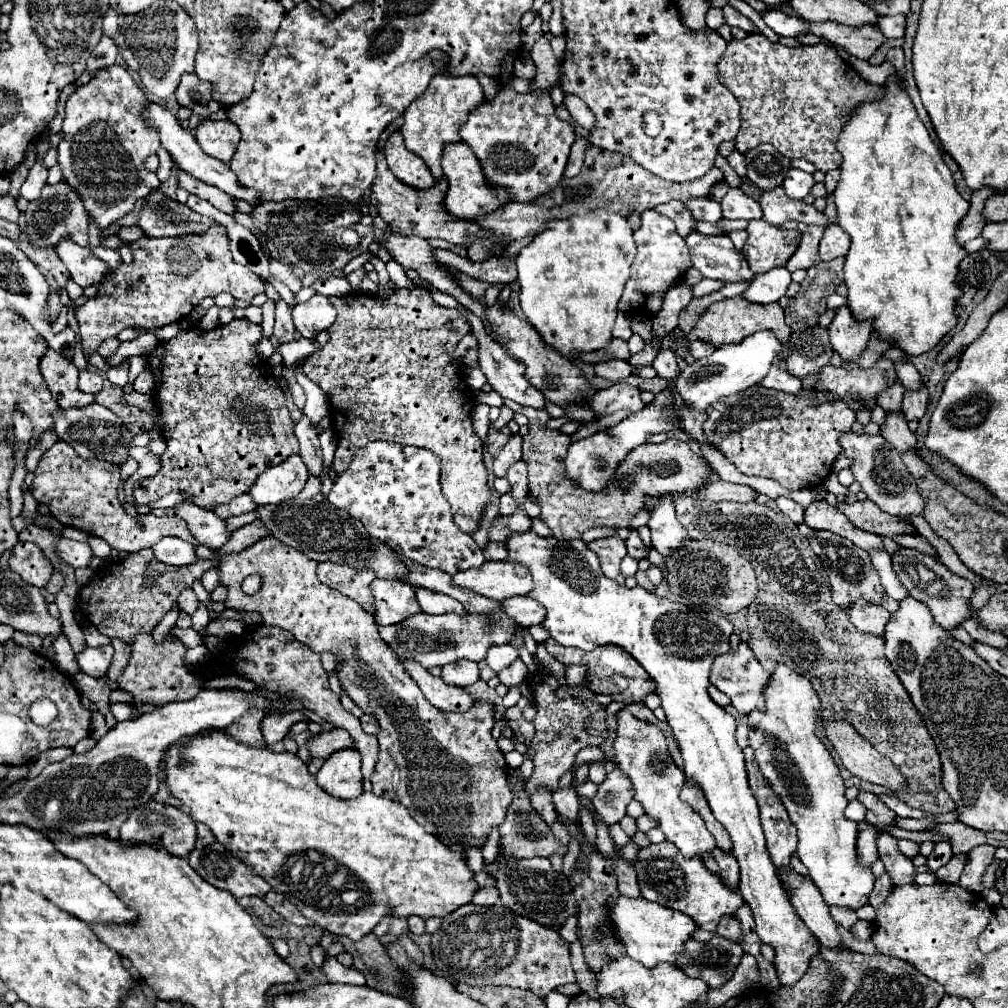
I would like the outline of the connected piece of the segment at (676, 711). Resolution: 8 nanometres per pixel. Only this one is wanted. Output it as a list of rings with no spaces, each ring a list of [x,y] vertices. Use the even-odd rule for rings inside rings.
[[[530,531],[530,533],[512,535],[506,541],[506,545],[508,545],[506,561],[522,563],[530,567],[530,573],[534,577],[534,589],[530,597],[546,607],[548,613],[546,613],[546,621],[542,623],[542,627],[550,631],[552,639],[556,639],[564,647],[578,647],[584,651],[592,651],[600,645],[622,647],[644,667],[644,671],[656,683],[656,695],[662,701],[662,709],[668,717],[668,723],[674,731],[674,737],[678,739],[678,745],[684,757],[686,779],[694,779],[694,783],[700,785],[714,817],[724,825],[724,829],[728,831],[732,839],[732,853],[740,863],[738,893],[744,897],[744,901],[752,909],[752,915],[756,921],[756,933],[762,943],[768,943],[776,951],[774,967],[776,967],[776,975],[780,977],[780,983],[782,985],[796,983],[806,973],[812,957],[816,957],[820,949],[818,949],[816,937],[806,929],[806,925],[802,925],[794,909],[790,909],[786,891],[782,889],[782,883],[778,883],[776,867],[770,861],[766,839],[760,827],[758,803],[748,787],[744,755],[735,739],[736,721],[726,709],[716,705],[706,693],[710,685],[708,681],[710,667],[716,657],[730,651],[730,637],[734,633],[734,625],[718,611],[696,611],[682,603],[674,603],[654,593],[648,593],[644,587],[636,585],[628,589],[626,585],[618,585],[614,579],[608,579],[602,573],[598,555],[590,551],[588,545],[580,539],[562,543],[554,537],[540,537]]]

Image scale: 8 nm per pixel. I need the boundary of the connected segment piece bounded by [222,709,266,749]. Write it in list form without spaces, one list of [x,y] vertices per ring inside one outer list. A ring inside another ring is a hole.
[[[250,709],[248,713],[244,713],[240,719],[236,719],[230,727],[222,729],[228,737],[232,737],[234,741],[242,743],[242,745],[250,745],[250,747],[264,747],[264,737],[262,737],[262,729],[260,723],[264,719],[264,713],[258,709]]]

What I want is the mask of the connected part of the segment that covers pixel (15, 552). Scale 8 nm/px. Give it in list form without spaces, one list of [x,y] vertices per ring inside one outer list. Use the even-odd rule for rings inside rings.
[[[18,541],[12,549],[12,555],[8,559],[8,567],[16,571],[26,583],[42,589],[50,581],[54,567],[52,563],[44,557],[40,547],[34,543],[22,543]]]

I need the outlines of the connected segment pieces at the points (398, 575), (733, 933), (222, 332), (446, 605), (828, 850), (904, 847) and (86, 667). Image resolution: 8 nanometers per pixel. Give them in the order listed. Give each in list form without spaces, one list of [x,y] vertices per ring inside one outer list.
[[[318,497],[316,501],[282,501],[278,505],[264,505],[258,507],[260,521],[270,529],[270,533],[280,539],[282,543],[294,547],[296,551],[302,551],[314,561],[346,561],[348,565],[366,565],[368,569],[374,569],[376,577],[386,579],[402,579],[406,575],[406,567],[396,561],[396,553],[382,545],[380,541],[374,541],[364,525],[356,519],[350,519],[346,511],[336,509],[330,505],[328,499]]]
[[[724,917],[720,921],[720,927],[718,927],[718,933],[732,939],[732,941],[738,941],[740,943],[740,925],[738,925],[738,919],[736,917]]]
[[[232,319],[228,325],[220,325],[220,327],[214,327],[212,331],[202,331],[198,327],[190,327],[188,331],[180,333],[178,337],[170,339],[170,341],[162,341],[154,347],[154,351],[150,351],[148,355],[148,365],[150,369],[154,371],[156,375],[156,395],[154,395],[154,405],[158,409],[158,413],[162,415],[162,435],[166,439],[166,451],[162,455],[162,467],[160,471],[154,475],[154,477],[146,478],[142,481],[142,487],[136,487],[133,490],[133,495],[136,498],[136,502],[139,504],[149,505],[149,503],[160,499],[162,495],[170,493],[170,491],[180,491],[186,495],[186,499],[202,509],[214,509],[216,505],[220,503],[226,503],[230,501],[232,497],[236,495],[242,495],[242,493],[248,493],[250,485],[254,485],[254,481],[258,479],[258,475],[262,473],[262,437],[266,435],[272,435],[276,439],[276,433],[280,437],[280,431],[282,431],[282,437],[288,437],[284,433],[290,433],[290,411],[286,409],[286,399],[284,399],[284,393],[280,389],[280,385],[276,383],[274,375],[272,375],[272,365],[264,359],[260,359],[260,355],[256,353],[254,345],[262,339],[262,327],[248,321],[248,319]]]
[[[416,589],[416,599],[418,599],[418,605],[422,607],[424,613],[430,613],[430,615],[442,615],[442,613],[464,613],[464,607],[460,601],[454,601],[452,597],[448,595],[442,595],[442,593],[436,593],[436,591],[430,591],[430,589]]]
[[[778,665],[764,697],[766,711],[754,711],[748,715],[750,747],[754,749],[758,767],[770,781],[772,789],[780,795],[792,825],[798,829],[798,857],[808,869],[810,879],[820,889],[824,901],[828,905],[856,911],[868,903],[868,895],[874,887],[874,873],[870,867],[858,863],[858,823],[844,817],[848,805],[844,779],[840,777],[830,751],[814,733],[820,723],[818,695],[808,679]]]
[[[900,839],[900,841],[898,841],[898,847],[900,847],[900,851],[902,851],[908,859],[914,859],[916,855],[920,855],[920,845],[918,845],[918,843],[914,843],[914,841]]]
[[[106,645],[106,647],[86,647],[78,657],[78,665],[80,669],[90,675],[90,677],[104,677],[110,663],[114,657],[114,647]]]

